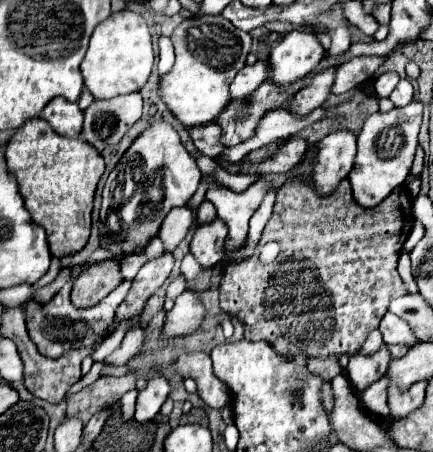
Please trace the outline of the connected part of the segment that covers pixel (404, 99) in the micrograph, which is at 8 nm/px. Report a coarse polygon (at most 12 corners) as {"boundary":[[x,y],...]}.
{"boundary":[[400,80],[390,94],[394,106],[406,106],[412,102],[410,80]]}

